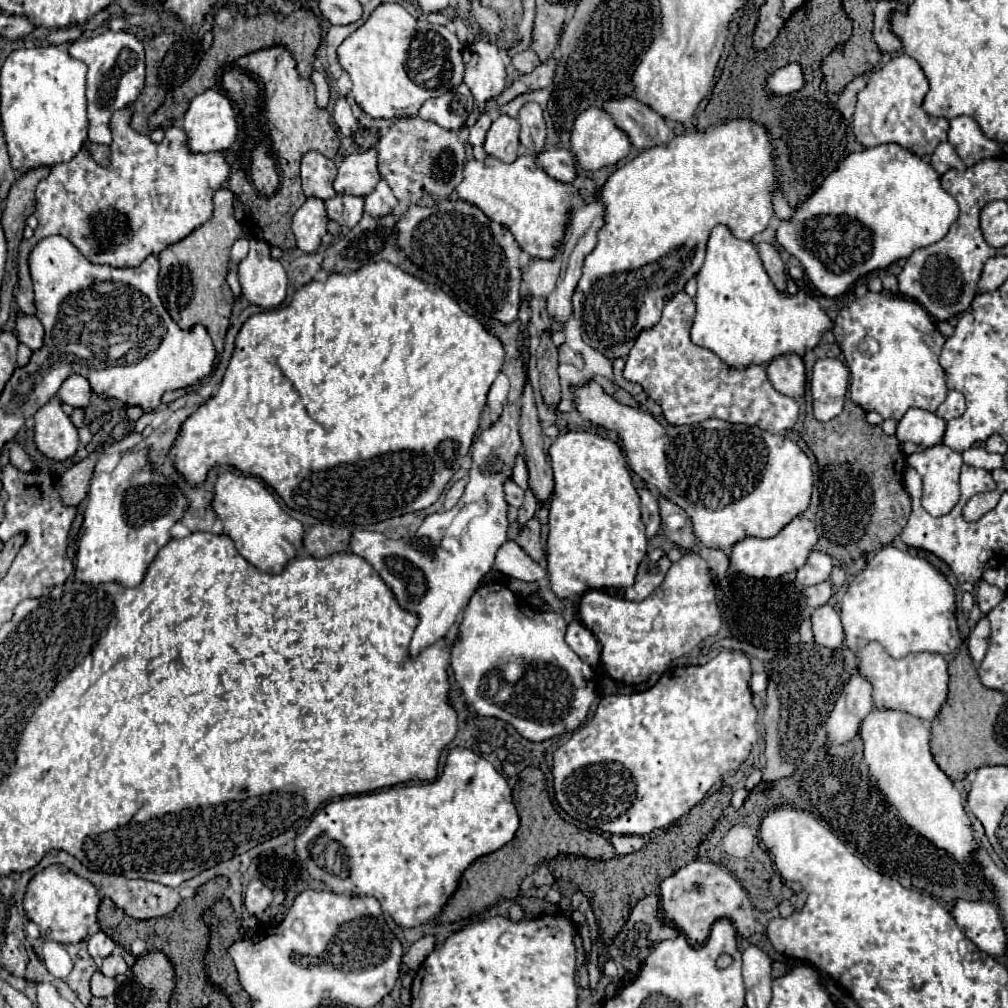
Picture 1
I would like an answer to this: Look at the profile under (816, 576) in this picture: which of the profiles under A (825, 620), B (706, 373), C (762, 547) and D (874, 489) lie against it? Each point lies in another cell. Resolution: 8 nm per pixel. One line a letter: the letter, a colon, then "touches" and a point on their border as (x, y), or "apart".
A: apart
B: apart
C: touches (805, 562)
D: touches (826, 554)

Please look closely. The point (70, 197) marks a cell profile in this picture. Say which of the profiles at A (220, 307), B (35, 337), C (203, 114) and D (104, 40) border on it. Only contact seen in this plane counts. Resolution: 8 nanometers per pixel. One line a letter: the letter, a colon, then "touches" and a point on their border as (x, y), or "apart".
A: touches (196, 228)
B: touches (25, 312)
C: touches (190, 148)
D: touches (110, 122)

